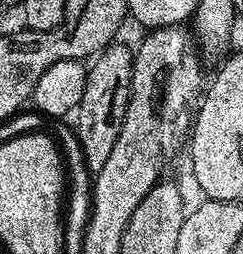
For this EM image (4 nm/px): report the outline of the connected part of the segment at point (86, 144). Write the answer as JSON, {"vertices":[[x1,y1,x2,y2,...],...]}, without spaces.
{"vertices":[[117,45,106,46,92,59,88,67,87,88,83,88,83,100,75,111,77,139,83,148,87,168,91,172,101,170,111,157,111,148,115,148,115,136,119,136,119,128,123,124,123,116,129,103,134,51,130,47,128,50,125,46]]}

